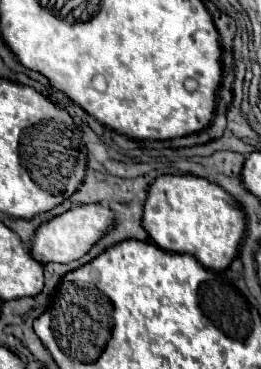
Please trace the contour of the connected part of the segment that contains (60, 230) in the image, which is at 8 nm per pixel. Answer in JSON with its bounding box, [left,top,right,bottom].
[31,205,113,263]

